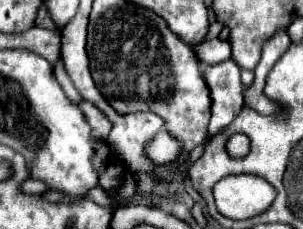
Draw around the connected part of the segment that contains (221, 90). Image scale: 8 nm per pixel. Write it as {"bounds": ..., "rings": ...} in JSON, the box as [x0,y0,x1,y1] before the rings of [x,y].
{"bounds":[204,59,244,137],"rings":[[[232,59],[216,65],[206,65],[204,77],[212,93],[212,117],[208,125],[208,137],[214,137],[240,113],[244,105],[244,85],[240,81],[240,67]]]}

